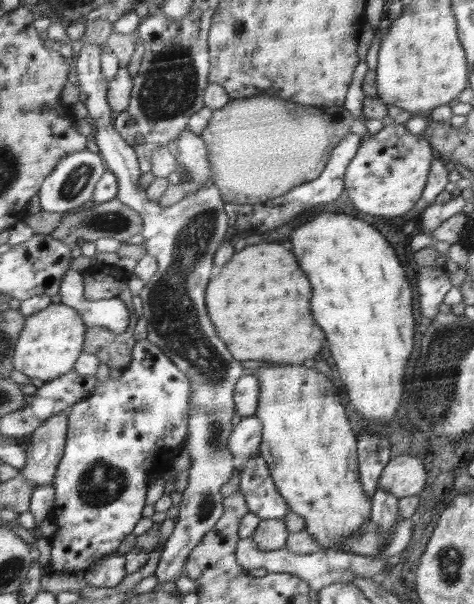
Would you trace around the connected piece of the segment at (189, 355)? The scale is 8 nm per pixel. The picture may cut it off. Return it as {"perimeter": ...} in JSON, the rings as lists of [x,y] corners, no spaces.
{"perimeter":[[[82,20],[74,23],[66,24],[67,39],[72,42],[79,41],[83,45],[81,51],[77,55],[77,71],[82,91],[88,94],[86,101],[89,116],[95,121],[97,127],[96,142],[100,147],[100,152],[106,160],[108,169],[118,175],[120,182],[119,199],[122,203],[133,207],[136,211],[141,212],[141,216],[145,219],[145,229],[141,233],[146,239],[147,251],[150,255],[156,256],[159,261],[158,273],[148,282],[140,296],[143,300],[145,310],[145,318],[148,321],[149,339],[152,343],[157,344],[165,353],[166,357],[184,373],[190,382],[190,398],[188,408],[188,435],[184,441],[184,450],[188,452],[192,466],[188,473],[188,486],[183,491],[181,502],[179,503],[179,520],[175,523],[175,528],[166,540],[165,549],[161,556],[161,562],[158,566],[157,577],[162,583],[166,581],[176,581],[180,577],[181,569],[189,559],[194,547],[200,545],[201,539],[209,533],[216,525],[216,521],[220,519],[220,515],[224,513],[224,497],[220,495],[220,489],[224,483],[228,483],[228,479],[233,477],[232,469],[234,469],[235,457],[229,451],[229,437],[232,429],[232,415],[234,415],[234,391],[237,383],[242,378],[242,365],[236,359],[233,359],[226,343],[220,341],[212,321],[208,317],[208,309],[205,305],[205,289],[208,281],[210,281],[210,271],[214,267],[214,257],[216,251],[220,249],[224,242],[225,234],[229,229],[229,216],[225,212],[225,201],[221,199],[220,188],[214,183],[212,186],[202,189],[195,194],[190,194],[175,203],[169,208],[164,207],[157,201],[149,198],[147,188],[142,187],[141,179],[143,169],[138,152],[121,136],[116,129],[116,114],[109,102],[110,80],[103,74],[103,52],[100,45],[92,42],[85,42],[87,34],[87,21]]]}

